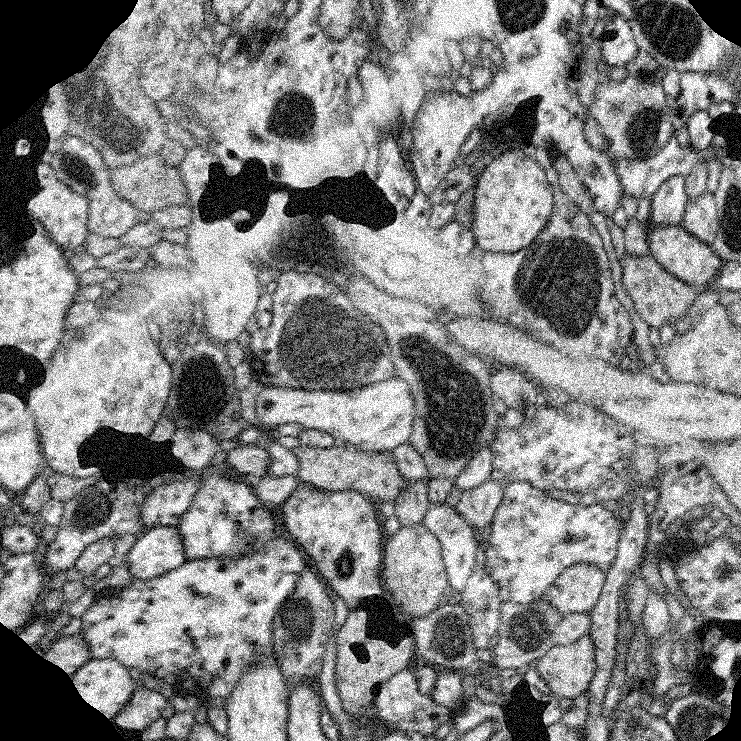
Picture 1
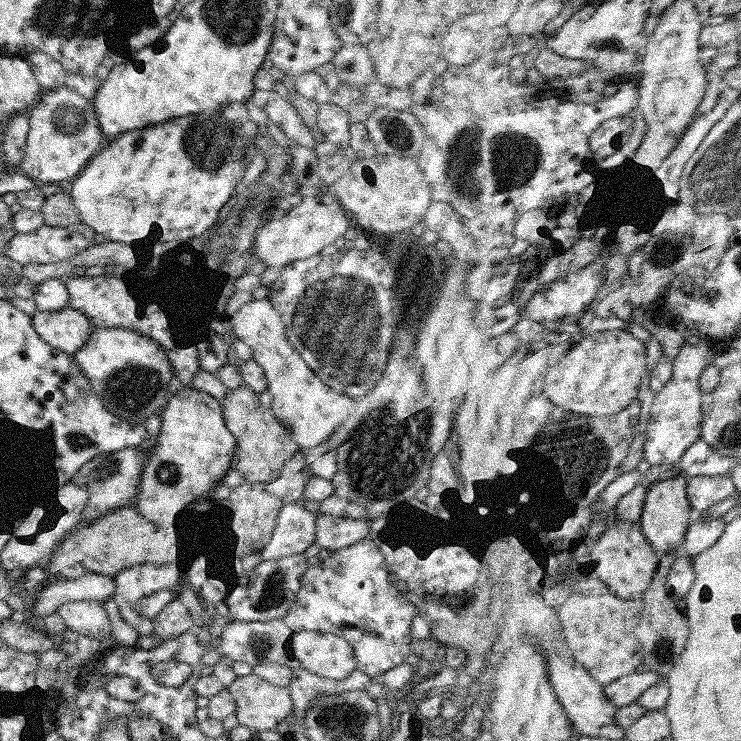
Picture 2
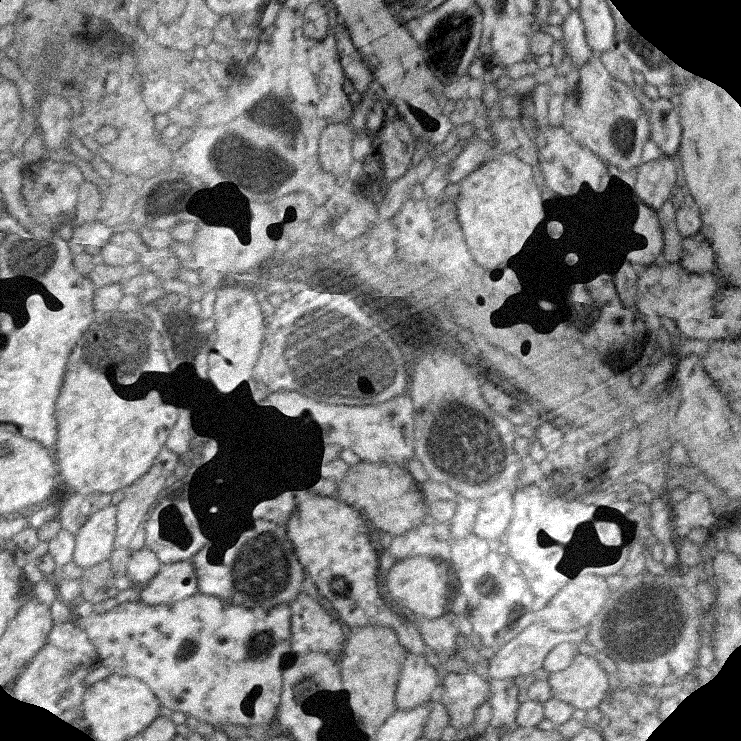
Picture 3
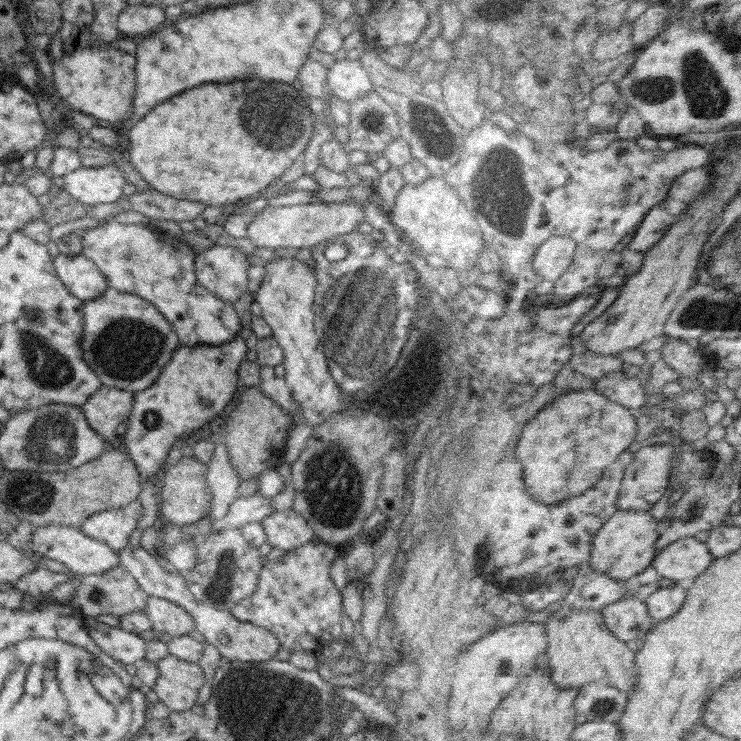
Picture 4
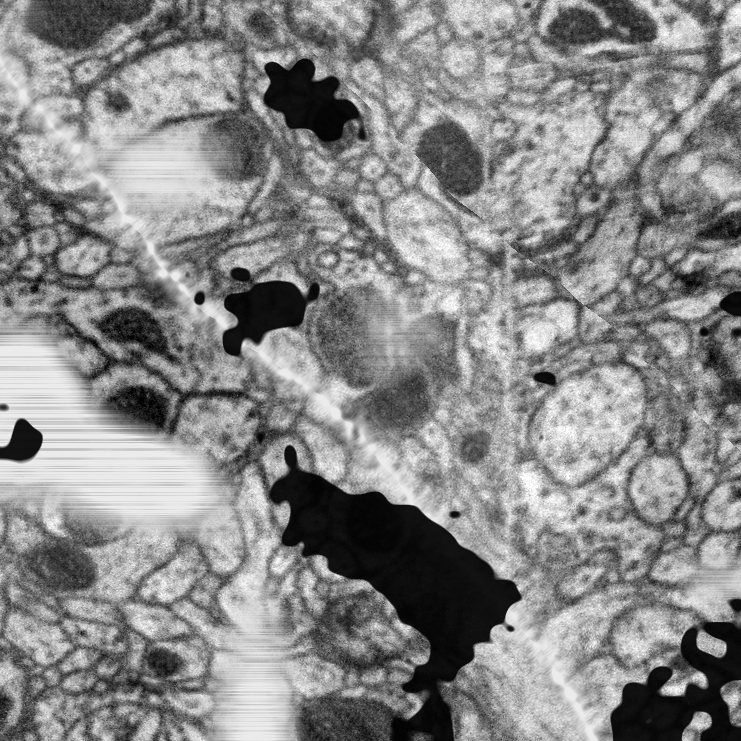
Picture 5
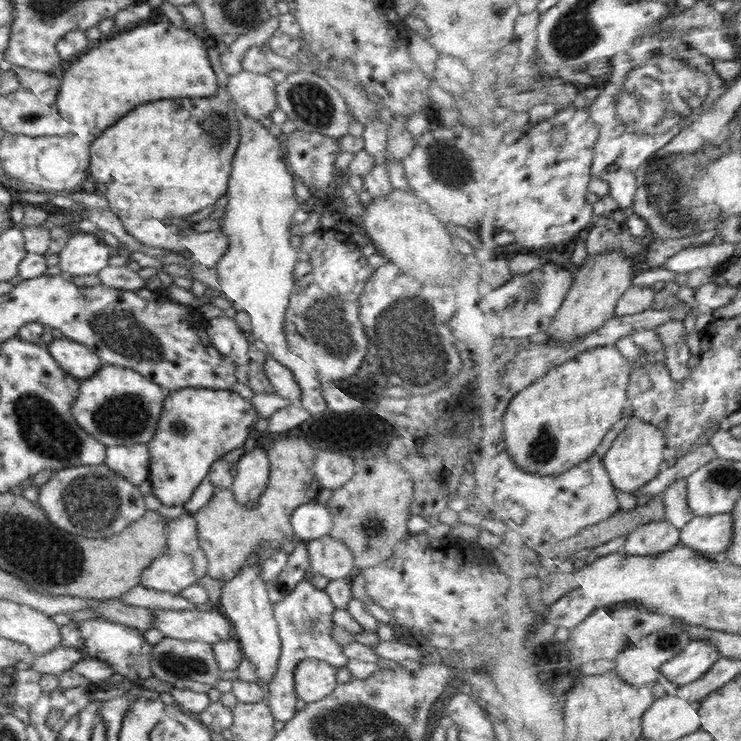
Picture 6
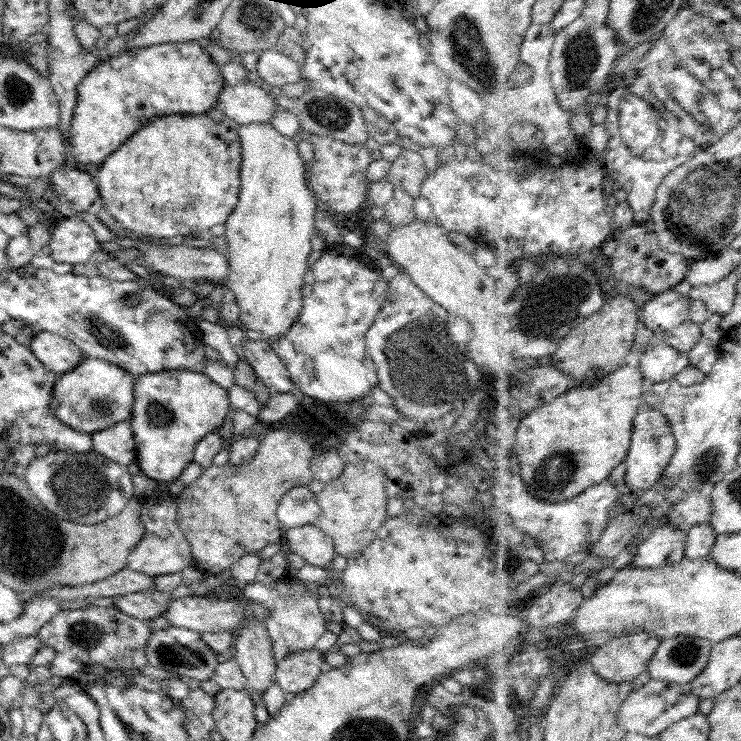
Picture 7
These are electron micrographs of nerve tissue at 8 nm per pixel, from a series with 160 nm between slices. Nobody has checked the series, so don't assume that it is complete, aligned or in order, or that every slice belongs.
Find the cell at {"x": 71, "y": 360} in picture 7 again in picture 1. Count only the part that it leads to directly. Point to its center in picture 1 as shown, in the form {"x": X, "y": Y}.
{"x": 157, "y": 552}

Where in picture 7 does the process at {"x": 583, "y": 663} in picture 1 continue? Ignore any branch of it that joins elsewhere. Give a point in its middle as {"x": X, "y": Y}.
{"x": 234, "y": 717}

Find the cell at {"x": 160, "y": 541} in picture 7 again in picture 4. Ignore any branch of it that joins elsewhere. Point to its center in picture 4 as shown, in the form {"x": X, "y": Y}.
{"x": 113, "y": 527}

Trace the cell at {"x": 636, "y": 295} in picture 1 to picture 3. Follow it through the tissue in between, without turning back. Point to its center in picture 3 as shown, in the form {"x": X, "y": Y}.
{"x": 673, "y": 300}

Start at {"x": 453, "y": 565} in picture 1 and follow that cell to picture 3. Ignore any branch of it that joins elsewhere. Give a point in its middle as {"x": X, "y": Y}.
{"x": 464, "y": 552}

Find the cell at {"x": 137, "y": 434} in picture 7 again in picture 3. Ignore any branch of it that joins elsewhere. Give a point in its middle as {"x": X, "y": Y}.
{"x": 332, "y": 540}

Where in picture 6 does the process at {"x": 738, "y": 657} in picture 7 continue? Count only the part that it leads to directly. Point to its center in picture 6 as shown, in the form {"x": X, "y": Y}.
{"x": 694, "y": 664}

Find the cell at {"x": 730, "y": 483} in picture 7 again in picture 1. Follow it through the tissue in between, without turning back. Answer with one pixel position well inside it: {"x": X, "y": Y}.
{"x": 671, "y": 201}

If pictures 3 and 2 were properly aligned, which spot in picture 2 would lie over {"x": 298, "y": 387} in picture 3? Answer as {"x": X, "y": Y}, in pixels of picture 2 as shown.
{"x": 289, "y": 316}

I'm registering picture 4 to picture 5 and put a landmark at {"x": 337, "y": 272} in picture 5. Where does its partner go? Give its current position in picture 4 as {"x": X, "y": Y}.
{"x": 350, "y": 260}

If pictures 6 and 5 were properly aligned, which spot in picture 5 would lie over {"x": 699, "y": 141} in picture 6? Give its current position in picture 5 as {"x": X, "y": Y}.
{"x": 697, "y": 137}

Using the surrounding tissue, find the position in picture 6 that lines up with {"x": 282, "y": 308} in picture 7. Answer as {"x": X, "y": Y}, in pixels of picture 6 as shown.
{"x": 267, "y": 295}

